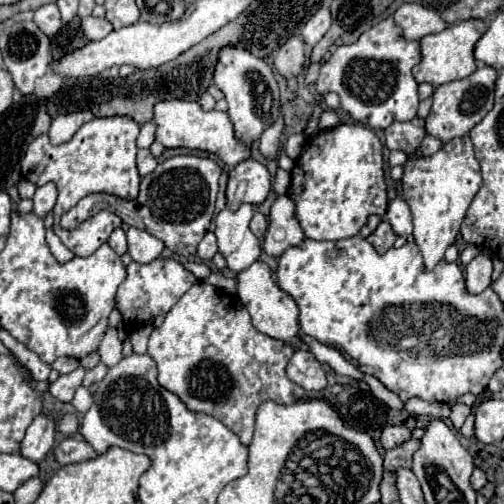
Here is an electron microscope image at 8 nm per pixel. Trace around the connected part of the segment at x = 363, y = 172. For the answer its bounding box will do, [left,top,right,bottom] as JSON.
[288,123,386,241]

